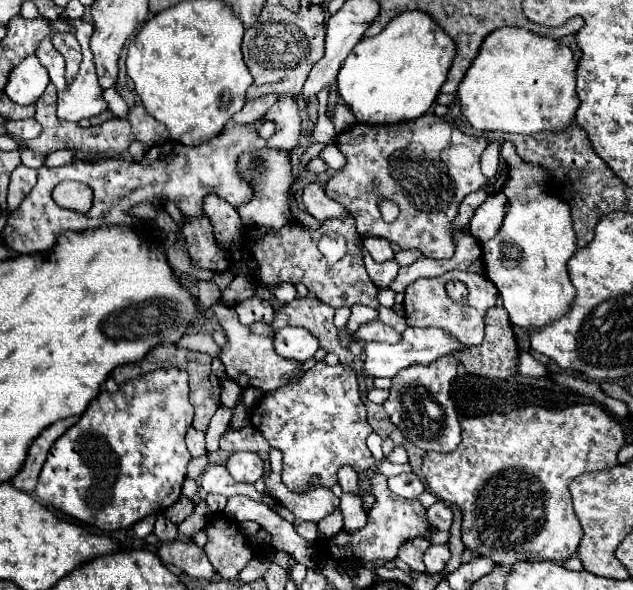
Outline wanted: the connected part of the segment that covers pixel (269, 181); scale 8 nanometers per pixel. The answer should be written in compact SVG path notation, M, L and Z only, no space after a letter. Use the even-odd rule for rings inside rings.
M262 147L260 151L248 151L242 153L236 161L236 169L244 181L248 181L254 189L254 197L248 205L238 207L238 213L242 217L242 223L248 227L270 227L280 229L288 223L292 223L292 213L288 209L288 191L294 183L292 179L292 157L284 149L272 149Z

